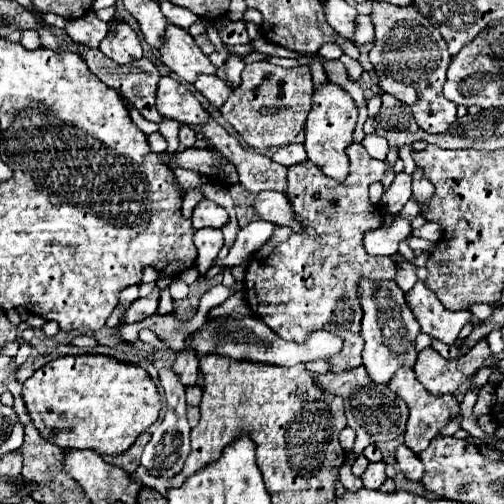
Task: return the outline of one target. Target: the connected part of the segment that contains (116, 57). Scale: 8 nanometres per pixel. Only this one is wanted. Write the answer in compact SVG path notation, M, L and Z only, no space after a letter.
M125 20L113 22L113 30L107 32L105 40L99 44L99 50L117 64L127 64L143 56L141 42Z

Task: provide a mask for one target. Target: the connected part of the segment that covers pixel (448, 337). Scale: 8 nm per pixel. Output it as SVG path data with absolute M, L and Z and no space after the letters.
M417 282L407 292L407 302L421 324L421 332L449 346L457 342L461 328L473 318L469 310L447 310L425 282Z

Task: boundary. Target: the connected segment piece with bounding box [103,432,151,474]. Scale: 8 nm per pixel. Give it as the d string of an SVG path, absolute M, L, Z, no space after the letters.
M143 432L143 434L137 438L137 442L135 442L127 452L123 452L123 454L119 454L119 456L103 456L103 460L107 460L109 464L115 464L115 466L119 466L121 470L133 474L133 472L137 470L137 466L139 466L139 456L141 456L141 452L143 452L143 448L145 448L145 444L147 444L149 438L151 438L151 434Z

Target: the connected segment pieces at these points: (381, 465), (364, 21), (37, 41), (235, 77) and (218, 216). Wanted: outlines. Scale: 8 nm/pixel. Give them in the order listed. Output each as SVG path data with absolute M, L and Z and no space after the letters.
M383 460L381 462L371 462L361 476L363 486L371 488L371 490L379 490L381 484L385 482L385 478L387 478L387 474L385 474L385 462Z
M357 16L355 20L355 44L365 46L373 40L373 24L369 16Z
M25 30L21 36L21 44L31 50L31 48L39 48L41 46L41 36L37 30Z
M229 54L225 64L223 64L223 70L225 70L225 76L227 76L227 82L231 82L231 88L237 88L239 86L239 76L241 76L241 70L245 68L245 62L243 62L243 56L239 54Z
M205 198L195 206L193 218L191 218L193 228L221 228L223 224L227 224L227 220L229 220L227 212L215 202Z

